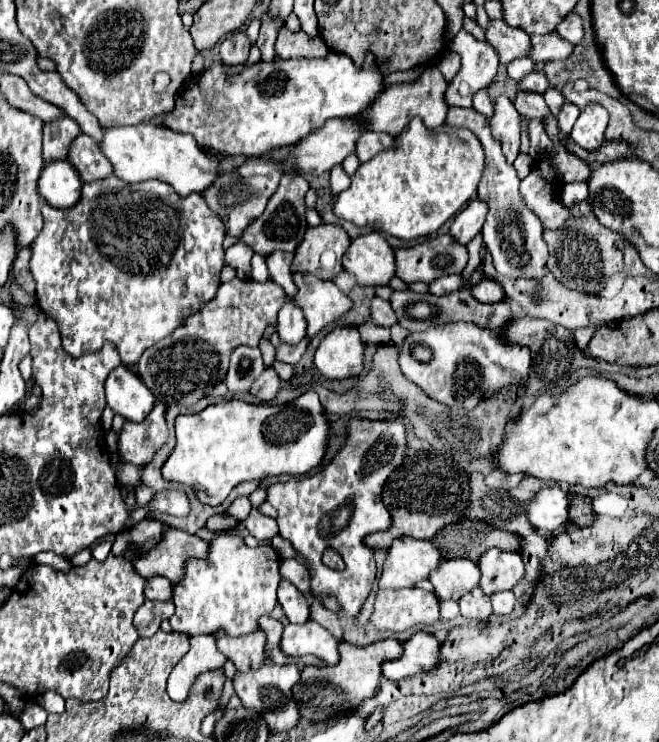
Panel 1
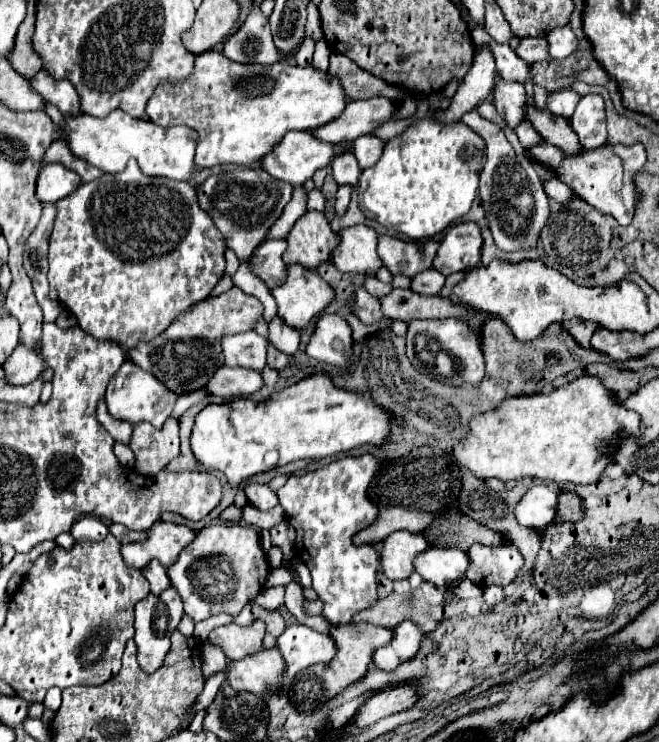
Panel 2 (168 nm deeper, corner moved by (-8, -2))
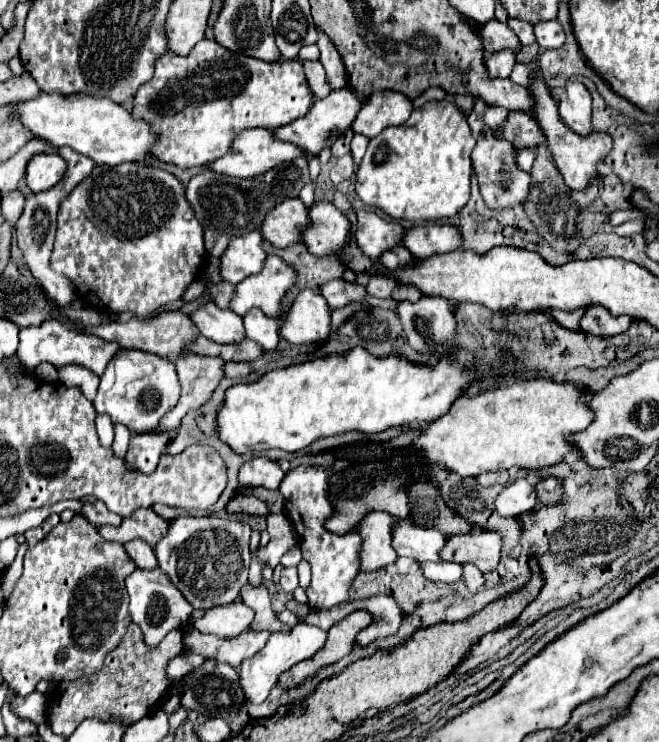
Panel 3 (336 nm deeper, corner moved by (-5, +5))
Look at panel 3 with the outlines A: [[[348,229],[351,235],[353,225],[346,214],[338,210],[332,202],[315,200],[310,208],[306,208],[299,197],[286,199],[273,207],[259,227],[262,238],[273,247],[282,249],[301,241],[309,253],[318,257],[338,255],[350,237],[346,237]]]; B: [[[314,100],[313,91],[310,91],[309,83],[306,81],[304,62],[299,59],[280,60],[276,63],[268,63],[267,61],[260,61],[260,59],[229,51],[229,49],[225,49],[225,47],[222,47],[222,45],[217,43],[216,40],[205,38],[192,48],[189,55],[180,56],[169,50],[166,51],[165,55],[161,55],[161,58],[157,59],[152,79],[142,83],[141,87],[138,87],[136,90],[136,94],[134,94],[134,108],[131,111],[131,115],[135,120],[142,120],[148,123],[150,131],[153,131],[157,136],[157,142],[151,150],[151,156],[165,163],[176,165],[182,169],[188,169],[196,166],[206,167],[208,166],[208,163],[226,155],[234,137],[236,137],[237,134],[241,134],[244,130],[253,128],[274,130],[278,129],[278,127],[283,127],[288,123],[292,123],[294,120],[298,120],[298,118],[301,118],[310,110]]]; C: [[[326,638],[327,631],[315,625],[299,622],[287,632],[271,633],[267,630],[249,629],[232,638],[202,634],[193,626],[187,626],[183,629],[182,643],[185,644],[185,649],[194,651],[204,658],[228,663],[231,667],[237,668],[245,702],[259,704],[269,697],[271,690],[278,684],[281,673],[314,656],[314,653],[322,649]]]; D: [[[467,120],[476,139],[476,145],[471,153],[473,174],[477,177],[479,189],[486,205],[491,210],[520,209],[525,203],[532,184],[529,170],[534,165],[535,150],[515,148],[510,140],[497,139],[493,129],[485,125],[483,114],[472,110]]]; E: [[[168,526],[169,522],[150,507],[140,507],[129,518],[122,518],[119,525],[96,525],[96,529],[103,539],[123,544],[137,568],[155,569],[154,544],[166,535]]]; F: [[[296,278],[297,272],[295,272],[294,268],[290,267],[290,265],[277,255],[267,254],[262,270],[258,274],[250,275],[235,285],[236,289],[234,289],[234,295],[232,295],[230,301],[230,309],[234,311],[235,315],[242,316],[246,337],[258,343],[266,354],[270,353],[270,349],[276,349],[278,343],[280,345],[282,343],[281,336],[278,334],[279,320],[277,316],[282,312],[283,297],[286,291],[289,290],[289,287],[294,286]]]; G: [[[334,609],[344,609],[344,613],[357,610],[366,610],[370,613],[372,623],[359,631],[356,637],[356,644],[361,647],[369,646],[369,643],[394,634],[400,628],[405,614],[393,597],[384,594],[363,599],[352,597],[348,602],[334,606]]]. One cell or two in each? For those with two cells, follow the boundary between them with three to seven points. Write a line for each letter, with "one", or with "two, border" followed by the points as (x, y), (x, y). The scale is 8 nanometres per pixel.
A: two, border (309, 208), (308, 222), (300, 230), (300, 240)
B: one
C: two, border (271, 633), (265, 645), (251, 656), (244, 658), (238, 669)
D: two, border (515, 148), (515, 163), (521, 169), (528, 172)
E: two, border (123, 544), (132, 538), (141, 538), (153, 547)
F: two, border (243, 316), (248, 310), (257, 307), (266, 315), (276, 318)
G: one

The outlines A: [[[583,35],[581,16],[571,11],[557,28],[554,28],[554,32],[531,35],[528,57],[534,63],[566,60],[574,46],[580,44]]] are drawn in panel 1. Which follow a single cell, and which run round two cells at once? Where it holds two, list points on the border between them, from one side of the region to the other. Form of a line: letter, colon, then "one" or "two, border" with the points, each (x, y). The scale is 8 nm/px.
A: two, border (554, 30), (563, 39), (573, 47)

